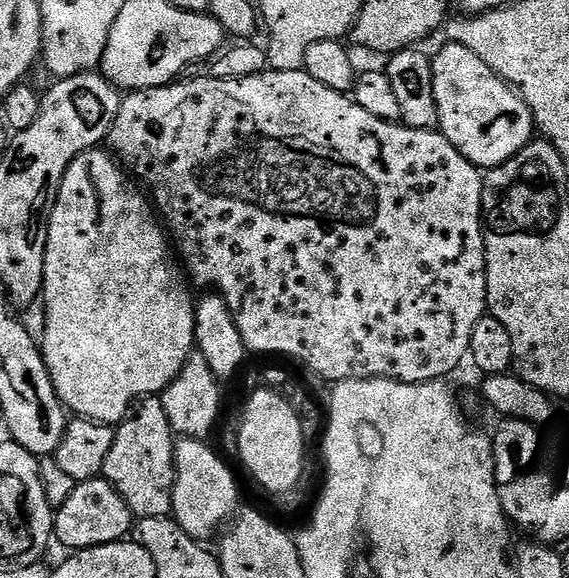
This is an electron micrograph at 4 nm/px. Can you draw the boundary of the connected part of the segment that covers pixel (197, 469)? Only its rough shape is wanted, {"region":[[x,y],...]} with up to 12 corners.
{"region":[[201,439],[174,445],[172,517],[217,536],[239,510],[229,465]]}

